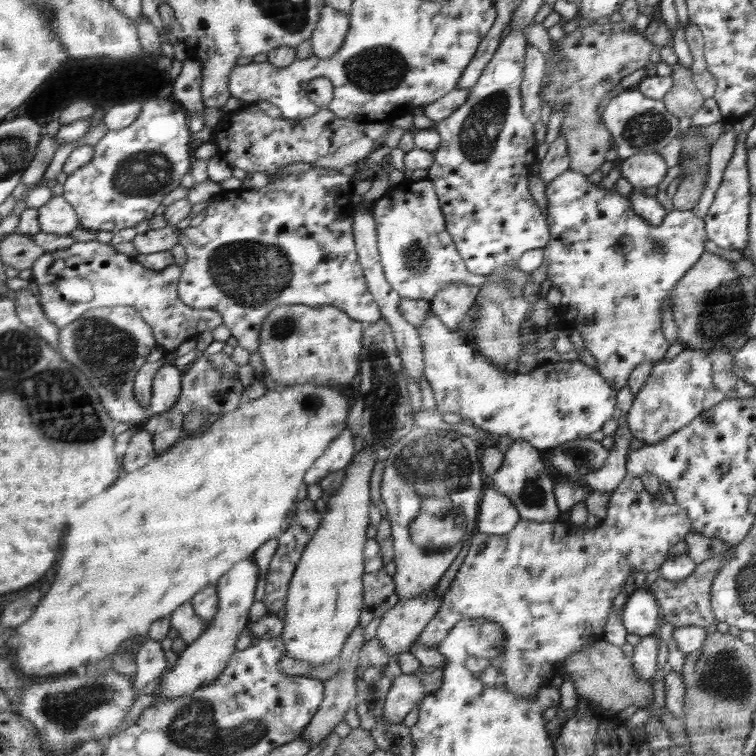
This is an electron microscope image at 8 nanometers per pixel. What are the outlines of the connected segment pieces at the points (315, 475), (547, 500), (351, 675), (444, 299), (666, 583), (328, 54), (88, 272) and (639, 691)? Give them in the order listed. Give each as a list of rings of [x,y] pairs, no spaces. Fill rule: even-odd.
[[[344,432],[344,436],[340,440],[336,440],[336,444],[332,444],[332,448],[328,448],[328,452],[324,452],[324,460],[316,459],[316,468],[312,468],[312,472],[308,472],[308,485],[320,483],[320,480],[326,478],[331,472],[344,469],[356,456],[354,452],[354,442],[352,442],[352,432]]]
[[[515,440],[508,448],[500,469],[490,478],[490,486],[500,494],[508,496],[508,500],[512,500],[512,504],[519,509],[520,517],[524,520],[552,522],[560,518],[558,500],[554,500],[554,492],[552,492],[554,482],[548,478],[538,450],[526,440]],[[530,478],[538,478],[538,480],[530,480]]]
[[[360,623],[360,625],[352,631],[347,642],[344,643],[344,648],[339,654],[340,668],[338,668],[338,674],[324,681],[324,688],[326,688],[326,691],[323,695],[323,702],[320,704],[319,710],[316,712],[314,718],[308,723],[307,730],[300,736],[301,738],[304,738],[304,740],[308,740],[310,749],[314,748],[320,740],[323,740],[330,734],[340,721],[344,721],[348,709],[354,705],[358,681],[356,669],[358,668],[359,652],[364,643],[364,624]]]
[[[452,283],[440,289],[430,301],[431,312],[442,320],[452,334],[462,324],[478,298],[479,287],[466,283]]]
[[[720,554],[720,556],[712,556],[712,558],[704,560],[704,562],[700,562],[696,566],[694,574],[687,576],[686,579],[670,582],[670,580],[665,580],[659,575],[652,582],[648,592],[659,602],[659,607],[663,608],[664,620],[670,622],[674,628],[680,628],[680,626],[701,626],[706,628],[706,626],[710,626],[714,621],[717,621],[711,606],[711,585],[726,557],[728,557],[728,554]]]
[[[325,5],[315,32],[312,32],[310,38],[313,55],[318,56],[320,60],[328,60],[335,56],[343,46],[350,26],[350,18],[346,14]]]
[[[94,239],[44,253],[29,275],[39,284],[45,314],[61,329],[74,324],[92,309],[134,306],[155,328],[157,341],[166,350],[164,358],[176,358],[174,351],[184,342],[202,332],[215,331],[223,324],[223,317],[214,309],[192,308],[180,298],[184,268],[174,263],[161,271],[152,270],[135,258],[118,252],[112,244]]]
[[[604,640],[596,641],[568,655],[568,659],[562,663],[563,677],[572,678],[578,696],[586,700],[590,696],[590,702],[596,702],[600,708],[612,711],[614,716],[627,706],[634,704],[643,709],[654,700],[652,682],[636,674],[630,666],[630,658],[622,654],[620,647]]]

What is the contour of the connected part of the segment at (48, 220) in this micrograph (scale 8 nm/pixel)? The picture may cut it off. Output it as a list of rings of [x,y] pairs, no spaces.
[[[64,195],[52,197],[39,211],[43,232],[70,235],[80,228],[79,212]]]

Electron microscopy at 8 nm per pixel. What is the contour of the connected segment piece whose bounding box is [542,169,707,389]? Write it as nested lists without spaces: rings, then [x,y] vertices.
[[[569,169],[562,172],[546,187],[548,224],[551,225],[551,242],[542,248],[543,258],[548,261],[546,279],[556,287],[561,296],[561,306],[576,304],[574,318],[584,318],[590,326],[580,326],[580,320],[572,320],[574,329],[586,343],[587,350],[596,360],[595,369],[610,381],[615,388],[628,384],[630,372],[640,362],[664,359],[668,342],[660,330],[660,304],[672,295],[676,283],[702,258],[707,238],[706,224],[692,210],[674,208],[666,214],[660,226],[652,226],[632,210],[631,200],[621,195],[616,187],[611,190],[600,188],[587,180],[580,172]]]

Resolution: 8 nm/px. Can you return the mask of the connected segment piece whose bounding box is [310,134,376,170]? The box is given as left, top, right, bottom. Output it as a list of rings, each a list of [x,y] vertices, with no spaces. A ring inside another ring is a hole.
[[[367,135],[341,146],[332,154],[320,156],[318,160],[310,163],[314,167],[327,169],[350,169],[356,162],[362,161],[368,154],[371,154],[376,148],[376,144]]]

